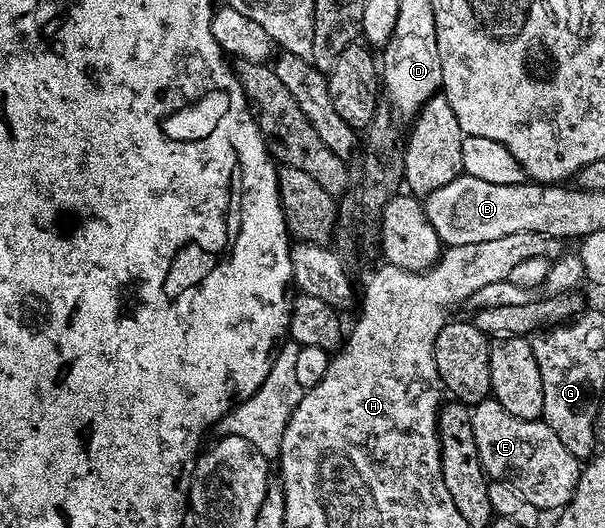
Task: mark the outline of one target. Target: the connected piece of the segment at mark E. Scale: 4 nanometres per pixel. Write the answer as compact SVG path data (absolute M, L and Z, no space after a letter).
M486 399L471 409L471 422L473 423L473 439L477 439L477 455L483 464L483 472L492 482L502 482L524 497L540 511L546 509L562 510L575 496L575 488L579 486L579 474L581 472L580 458L575 457L553 435L551 428L542 419L530 421L511 415L498 401Z

